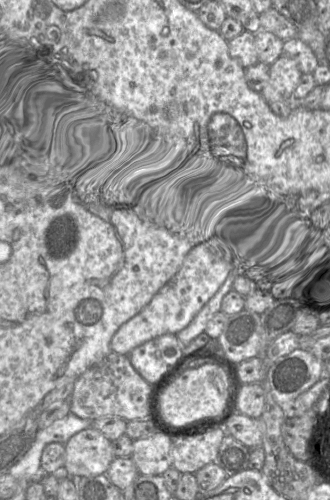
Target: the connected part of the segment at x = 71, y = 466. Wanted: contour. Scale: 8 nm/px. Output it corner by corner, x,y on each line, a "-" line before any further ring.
89,427
73,435
66,443
63,472
69,477
106,474
115,458
112,441

